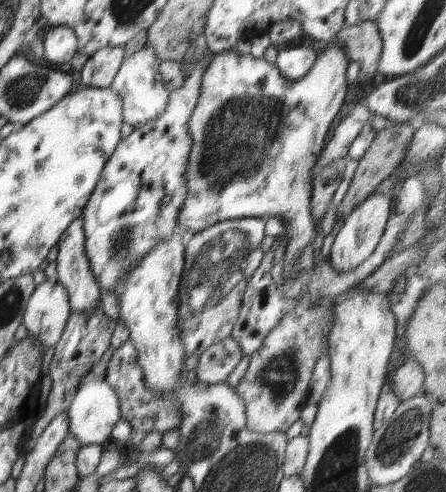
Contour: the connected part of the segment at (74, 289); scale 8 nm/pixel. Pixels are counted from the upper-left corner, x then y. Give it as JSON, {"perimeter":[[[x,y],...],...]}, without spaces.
{"perimeter":[[[80,216],[75,219],[62,234],[60,242],[58,243],[58,258],[57,262],[57,281],[62,284],[69,295],[69,306],[71,311],[95,311],[99,306],[100,288],[99,284],[93,276],[92,270],[89,268],[88,256],[84,252],[84,243],[86,243],[86,237],[83,232],[83,217]]]}

